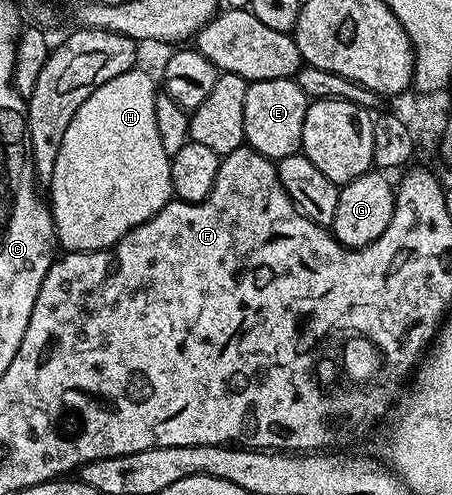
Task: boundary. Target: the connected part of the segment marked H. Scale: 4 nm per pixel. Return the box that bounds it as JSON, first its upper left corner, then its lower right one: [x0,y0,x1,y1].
[47,70,174,252]

